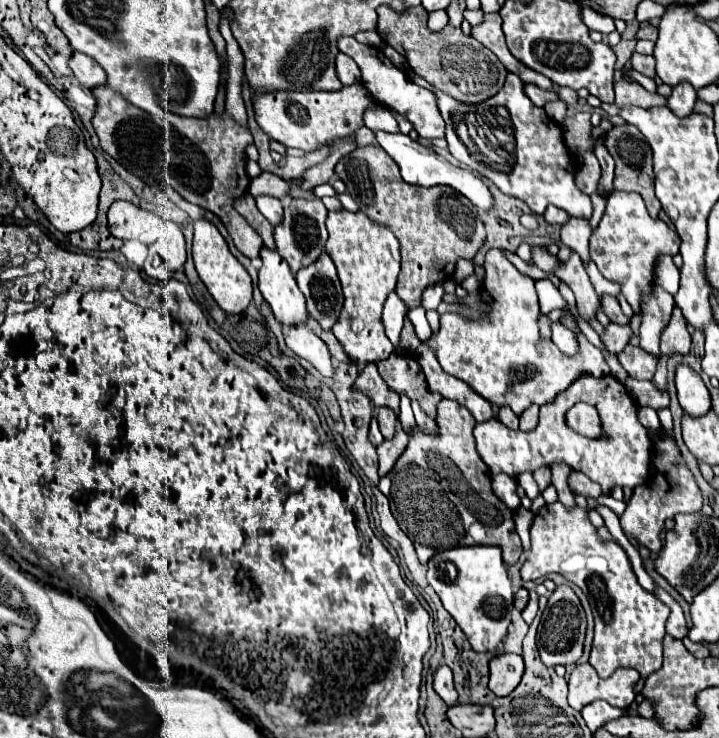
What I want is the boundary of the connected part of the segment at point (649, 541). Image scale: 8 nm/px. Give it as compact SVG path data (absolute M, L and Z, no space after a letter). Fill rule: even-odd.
M665 429L649 431L653 455L649 467L649 479L645 485L633 489L633 495L627 503L625 513L621 515L621 529L625 535L631 535L639 545L647 547L649 551L661 551L661 531L667 519L673 519L677 513L699 513L703 505L703 495L699 485L695 483L693 473L689 471L683 453L677 447L677 441Z

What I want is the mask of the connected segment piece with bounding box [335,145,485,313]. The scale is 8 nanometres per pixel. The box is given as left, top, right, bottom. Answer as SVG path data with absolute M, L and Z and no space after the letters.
M379 145L361 147L341 157L335 165L335 175L347 185L347 193L357 201L359 211L363 211L371 221L389 227L399 239L401 273L395 293L407 305L407 313L419 307L423 289L451 279L455 261L459 257L473 259L485 241L485 227L481 219L477 219L467 197L449 185L437 185L431 189L407 185L399 177L399 167L395 161L391 161Z

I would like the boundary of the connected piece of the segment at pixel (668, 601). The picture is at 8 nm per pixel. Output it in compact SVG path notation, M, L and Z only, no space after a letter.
M655 585L655 597L659 597L659 599L671 609L671 615L669 615L669 619L667 619L667 633L669 633L671 637L675 637L675 639L683 639L689 629L687 629L687 623L685 623L681 605L679 605L665 589L661 589L659 585Z

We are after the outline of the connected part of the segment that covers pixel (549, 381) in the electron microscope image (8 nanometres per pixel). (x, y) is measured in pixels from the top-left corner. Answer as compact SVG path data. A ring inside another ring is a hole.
M489 249L485 255L485 281L483 297L491 305L487 321L467 321L455 313L441 315L441 329L427 341L443 371L465 381L473 391L497 405L509 405L517 415L531 403L543 405L553 401L557 393L567 389L581 373L595 377L609 375L609 367L597 347L593 347L574 323L563 313L561 322L577 337L581 351L575 357L563 355L553 341L541 339L537 317L539 301L535 293L535 281L523 275L499 249Z

